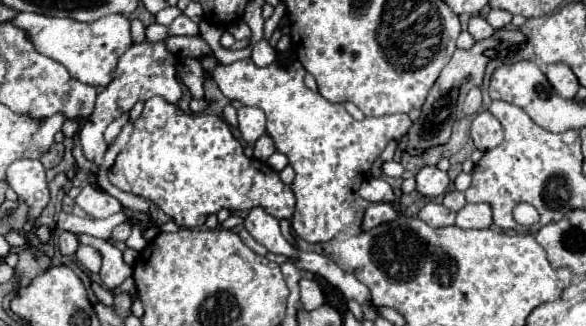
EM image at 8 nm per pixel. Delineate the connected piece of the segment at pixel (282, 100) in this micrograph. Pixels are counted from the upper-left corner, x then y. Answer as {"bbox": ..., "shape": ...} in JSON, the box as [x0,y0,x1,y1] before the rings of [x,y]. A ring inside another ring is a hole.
{"bbox":[201,56,411,242],"shape":[[[205,56],[201,60],[203,68],[211,74],[211,78],[219,84],[221,92],[231,98],[231,100],[241,100],[245,106],[257,106],[265,112],[267,116],[267,134],[275,140],[275,148],[283,154],[287,154],[289,164],[295,170],[295,180],[291,184],[297,206],[295,214],[291,220],[291,226],[295,234],[307,242],[329,242],[337,232],[347,230],[349,224],[353,222],[353,206],[347,206],[345,202],[353,200],[353,194],[359,190],[361,182],[369,174],[373,162],[379,158],[379,154],[385,150],[389,140],[399,140],[403,132],[411,126],[411,120],[407,114],[387,114],[383,118],[365,118],[357,122],[341,104],[331,104],[329,100],[323,100],[317,92],[309,90],[303,82],[305,68],[299,64],[299,60],[291,64],[271,64],[265,68],[257,68],[251,58],[247,60],[237,60],[229,66],[217,64],[215,58]]]}

